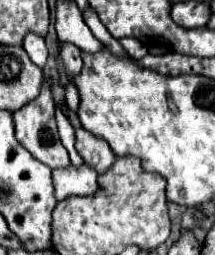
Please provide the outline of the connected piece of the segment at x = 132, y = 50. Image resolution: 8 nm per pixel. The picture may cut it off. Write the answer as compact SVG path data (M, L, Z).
M127 37L120 39L119 42L128 55L133 59L139 60L148 54L147 47L137 39Z

